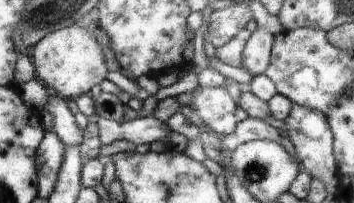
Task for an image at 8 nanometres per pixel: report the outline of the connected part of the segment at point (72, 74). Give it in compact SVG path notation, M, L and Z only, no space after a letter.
M69 25L45 35L30 49L30 60L34 64L35 76L52 92L68 102L82 93L91 91L106 77L106 63L101 45L80 25Z

